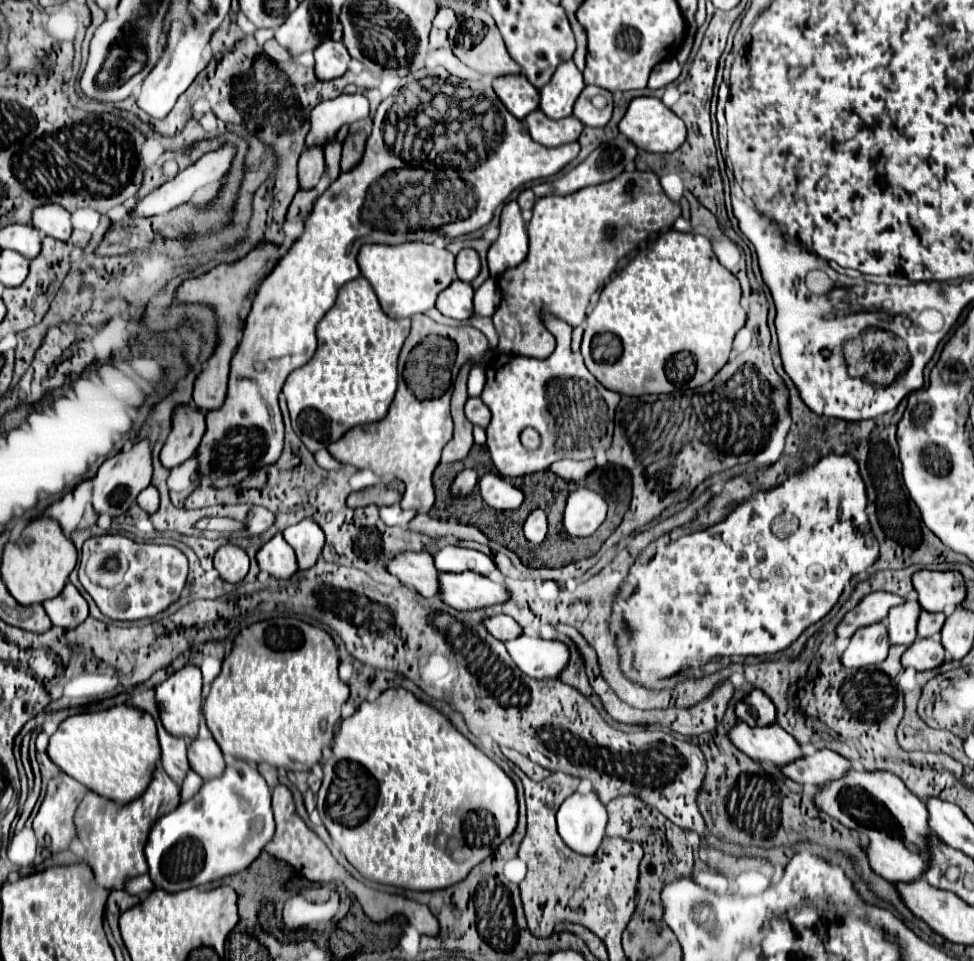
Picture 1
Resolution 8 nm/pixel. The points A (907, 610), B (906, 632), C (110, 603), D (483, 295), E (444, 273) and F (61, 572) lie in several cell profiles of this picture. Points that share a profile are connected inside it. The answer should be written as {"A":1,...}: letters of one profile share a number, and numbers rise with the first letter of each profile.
{"A":1,"B":1,"C":2,"D":3,"E":4,"F":5}

